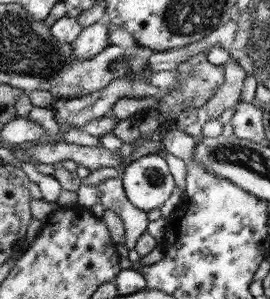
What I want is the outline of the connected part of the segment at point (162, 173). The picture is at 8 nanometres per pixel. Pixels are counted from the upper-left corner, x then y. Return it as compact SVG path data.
M147 154L127 165L121 175L126 197L144 212L159 209L172 195L173 180L164 154Z

